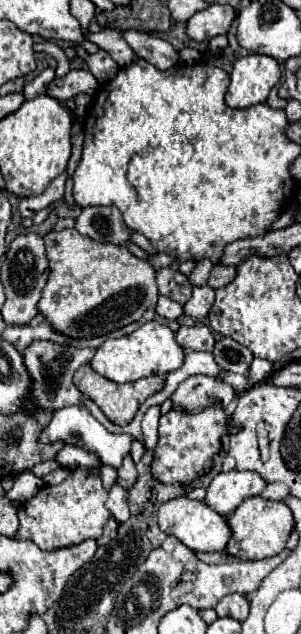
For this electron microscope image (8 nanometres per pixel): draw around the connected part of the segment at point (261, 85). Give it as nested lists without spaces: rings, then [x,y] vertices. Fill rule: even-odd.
[[[249,54],[233,64],[225,104],[231,108],[249,108],[255,104],[263,104],[279,78],[281,70],[275,58]]]

